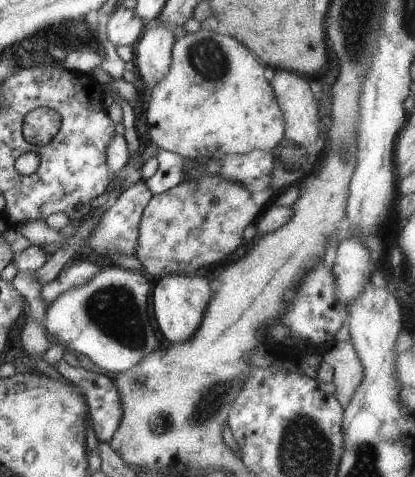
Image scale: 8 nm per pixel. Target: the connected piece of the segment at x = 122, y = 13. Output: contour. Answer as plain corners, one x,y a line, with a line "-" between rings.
117,7
105,22
105,40
117,47
131,45
140,38
145,23
137,18
137,14
127,8

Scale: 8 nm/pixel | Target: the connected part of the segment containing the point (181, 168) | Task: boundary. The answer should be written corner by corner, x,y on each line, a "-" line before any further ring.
157,146
155,148
155,156
157,160
157,170
155,174
148,180
145,180
145,186
149,188
152,195
162,194
165,190
180,184
183,181
185,172
195,166
193,160
181,158
181,156
170,152
161,150

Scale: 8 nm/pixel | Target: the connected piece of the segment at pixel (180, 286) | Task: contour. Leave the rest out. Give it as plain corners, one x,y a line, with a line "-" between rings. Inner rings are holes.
169,274
157,279
151,294
153,316
157,321
157,328
168,343
183,344
189,342
191,336
195,336
193,332
197,332
197,328
201,326
201,318
212,294
208,281
194,274

